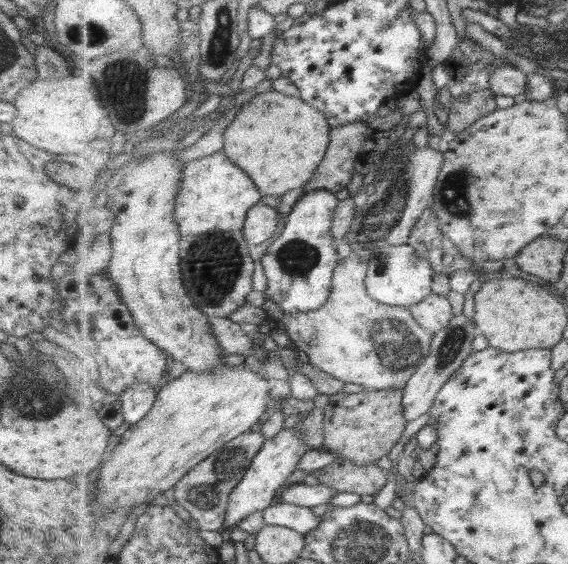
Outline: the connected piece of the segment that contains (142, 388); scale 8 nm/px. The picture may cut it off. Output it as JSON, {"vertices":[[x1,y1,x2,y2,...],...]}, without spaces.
{"vertices":[[138,382,118,397,123,403,123,416,126,423,134,425,148,415,156,401,158,389,149,383]]}

